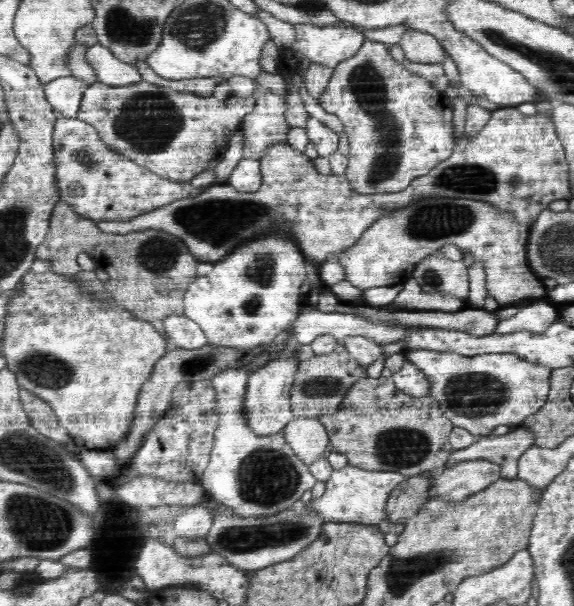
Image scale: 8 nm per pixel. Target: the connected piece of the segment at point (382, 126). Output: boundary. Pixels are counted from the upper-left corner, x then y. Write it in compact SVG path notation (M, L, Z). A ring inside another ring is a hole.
M365 39L356 55L335 67L327 90L319 100L328 113L337 115L349 140L349 164L345 171L352 190L361 195L406 191L413 179L426 175L437 163L448 159L454 149L453 109L444 93L395 61L389 47Z

